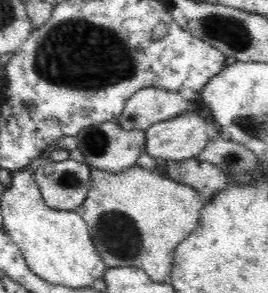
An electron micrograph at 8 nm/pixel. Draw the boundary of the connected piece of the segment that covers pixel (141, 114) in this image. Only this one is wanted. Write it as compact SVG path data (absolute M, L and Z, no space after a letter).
M144 88L127 100L118 123L124 130L146 130L158 122L176 118L189 110L190 102L179 93Z

